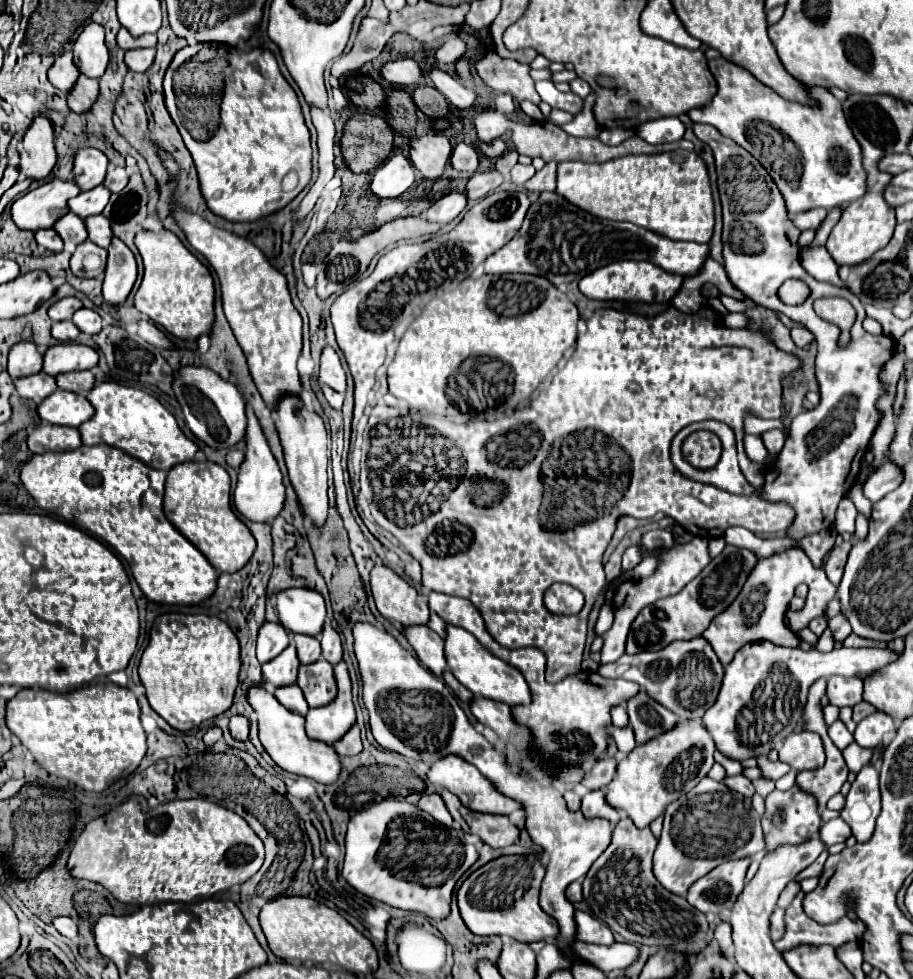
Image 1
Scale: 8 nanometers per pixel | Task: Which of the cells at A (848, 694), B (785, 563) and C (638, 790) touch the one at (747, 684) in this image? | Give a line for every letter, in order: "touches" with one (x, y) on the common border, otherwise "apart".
A: touches (840, 676)
B: touches (757, 642)
C: touches (709, 734)

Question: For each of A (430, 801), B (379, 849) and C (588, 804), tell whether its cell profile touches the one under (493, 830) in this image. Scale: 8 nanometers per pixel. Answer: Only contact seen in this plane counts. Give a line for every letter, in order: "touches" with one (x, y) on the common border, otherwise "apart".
A: touches (445, 806)
B: touches (461, 828)
C: apart

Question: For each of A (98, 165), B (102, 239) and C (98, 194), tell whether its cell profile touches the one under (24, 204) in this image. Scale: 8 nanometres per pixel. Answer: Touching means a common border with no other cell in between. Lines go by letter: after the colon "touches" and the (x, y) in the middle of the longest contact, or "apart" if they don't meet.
A: touches (76, 184)
B: apart
C: touches (71, 198)

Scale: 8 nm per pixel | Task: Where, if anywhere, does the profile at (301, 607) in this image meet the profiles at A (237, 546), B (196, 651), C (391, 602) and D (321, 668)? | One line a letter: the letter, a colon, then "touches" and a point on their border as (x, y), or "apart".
A: apart
B: apart
C: apart
D: apart

